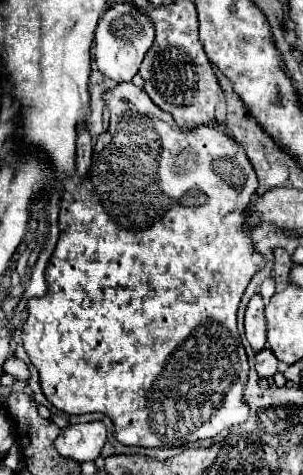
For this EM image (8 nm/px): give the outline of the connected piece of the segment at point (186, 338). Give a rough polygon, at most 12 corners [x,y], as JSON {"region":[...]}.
{"region":[[142,88],[66,182],[24,350],[176,448],[248,420],[256,172]]}

